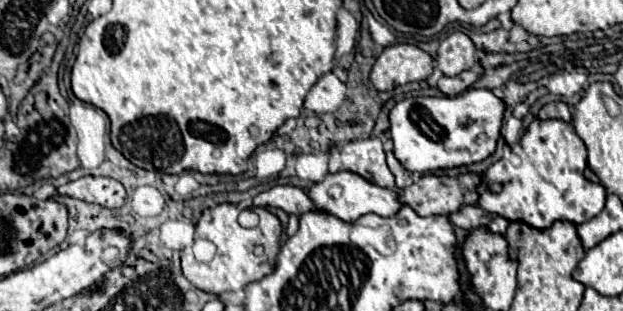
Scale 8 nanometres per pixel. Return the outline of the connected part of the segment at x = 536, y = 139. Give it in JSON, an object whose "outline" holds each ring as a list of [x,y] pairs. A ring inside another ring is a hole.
{"outline":[[[533,119],[519,143],[513,145],[513,153],[519,161],[513,163],[509,159],[499,159],[481,173],[481,183],[477,185],[477,207],[491,215],[505,217],[507,221],[527,223],[539,231],[551,227],[555,221],[569,221],[575,225],[585,223],[605,207],[607,189],[583,177],[587,149],[571,123],[561,119]],[[491,183],[499,183],[501,191],[493,193],[489,189]]]}

